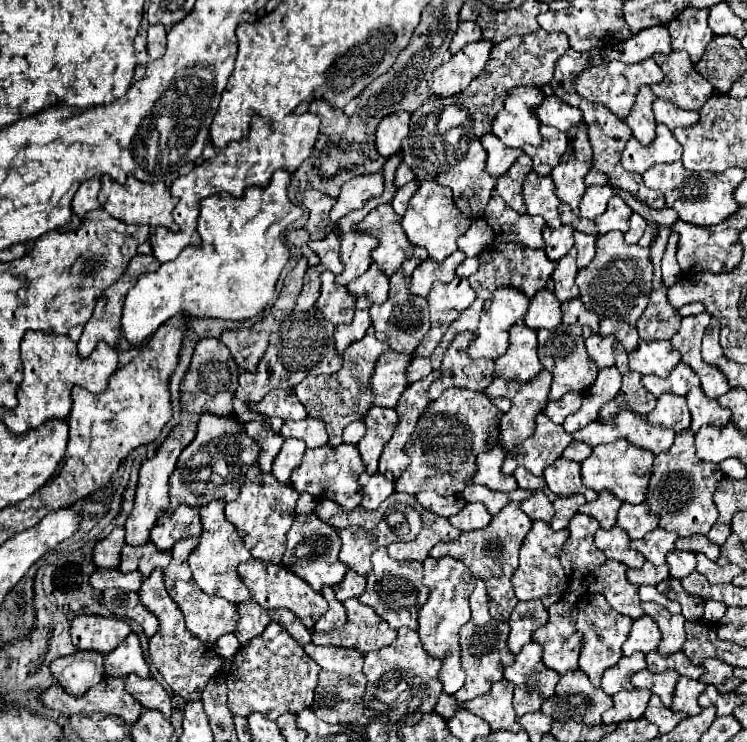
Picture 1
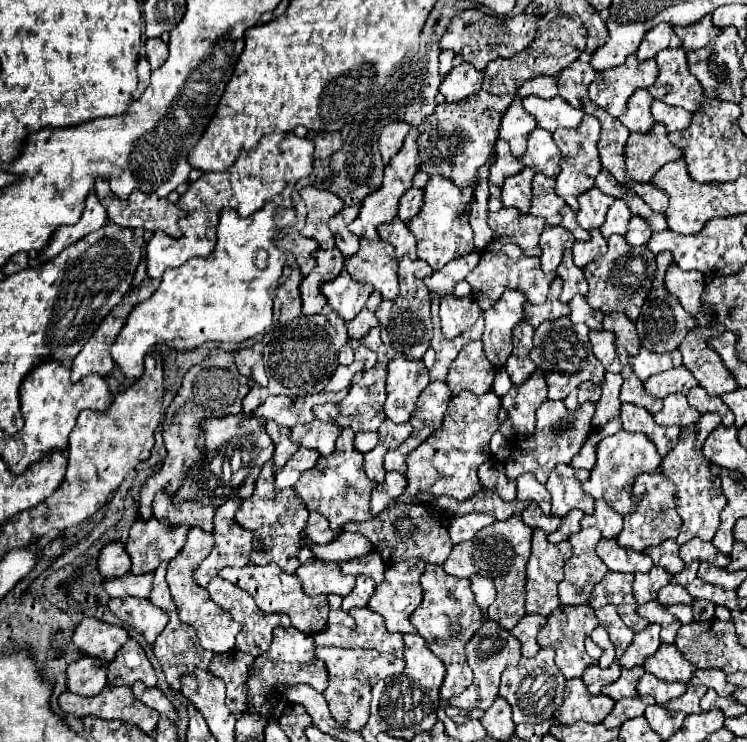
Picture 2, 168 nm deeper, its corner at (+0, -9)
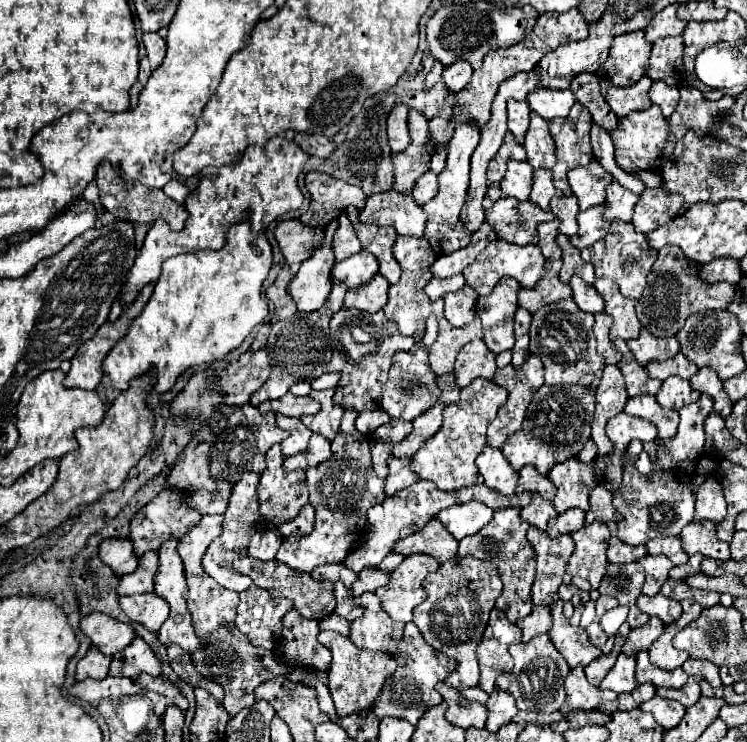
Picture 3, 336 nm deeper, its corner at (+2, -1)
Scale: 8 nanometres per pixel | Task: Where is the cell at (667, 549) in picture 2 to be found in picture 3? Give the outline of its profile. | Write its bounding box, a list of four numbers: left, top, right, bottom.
[646,537,688,565]

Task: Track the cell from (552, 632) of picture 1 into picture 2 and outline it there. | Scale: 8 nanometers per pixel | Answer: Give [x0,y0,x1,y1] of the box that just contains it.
[538,605,598,679]

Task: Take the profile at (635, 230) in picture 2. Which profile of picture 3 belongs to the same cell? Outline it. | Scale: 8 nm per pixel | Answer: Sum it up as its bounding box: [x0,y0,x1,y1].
[632,187,682,233]

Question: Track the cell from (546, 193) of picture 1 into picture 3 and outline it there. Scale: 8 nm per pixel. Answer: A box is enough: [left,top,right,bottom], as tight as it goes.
[530,169,556,211]

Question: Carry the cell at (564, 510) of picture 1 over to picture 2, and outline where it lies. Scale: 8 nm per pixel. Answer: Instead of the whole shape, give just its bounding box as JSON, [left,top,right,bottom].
[548,511,584,543]

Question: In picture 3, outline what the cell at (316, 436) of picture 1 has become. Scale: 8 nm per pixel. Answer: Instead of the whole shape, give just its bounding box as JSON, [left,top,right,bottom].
[300,388,344,441]

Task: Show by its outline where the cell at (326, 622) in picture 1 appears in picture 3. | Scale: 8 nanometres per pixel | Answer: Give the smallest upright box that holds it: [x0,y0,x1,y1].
[334,583,364,621]

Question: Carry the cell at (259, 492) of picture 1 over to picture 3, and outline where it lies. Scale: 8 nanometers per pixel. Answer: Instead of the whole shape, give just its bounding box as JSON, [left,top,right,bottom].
[258,445,308,527]

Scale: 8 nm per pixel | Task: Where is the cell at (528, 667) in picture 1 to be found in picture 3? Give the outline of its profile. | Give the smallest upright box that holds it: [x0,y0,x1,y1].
[496,635,570,713]

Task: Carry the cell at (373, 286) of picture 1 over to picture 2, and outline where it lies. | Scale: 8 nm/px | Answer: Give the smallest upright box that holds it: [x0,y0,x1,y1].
[346,239,398,299]

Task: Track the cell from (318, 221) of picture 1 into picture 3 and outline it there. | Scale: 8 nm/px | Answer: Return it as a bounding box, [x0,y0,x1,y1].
[306,171,366,227]

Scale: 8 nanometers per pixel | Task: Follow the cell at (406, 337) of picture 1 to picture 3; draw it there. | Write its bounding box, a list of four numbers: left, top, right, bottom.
[384,237,436,343]

